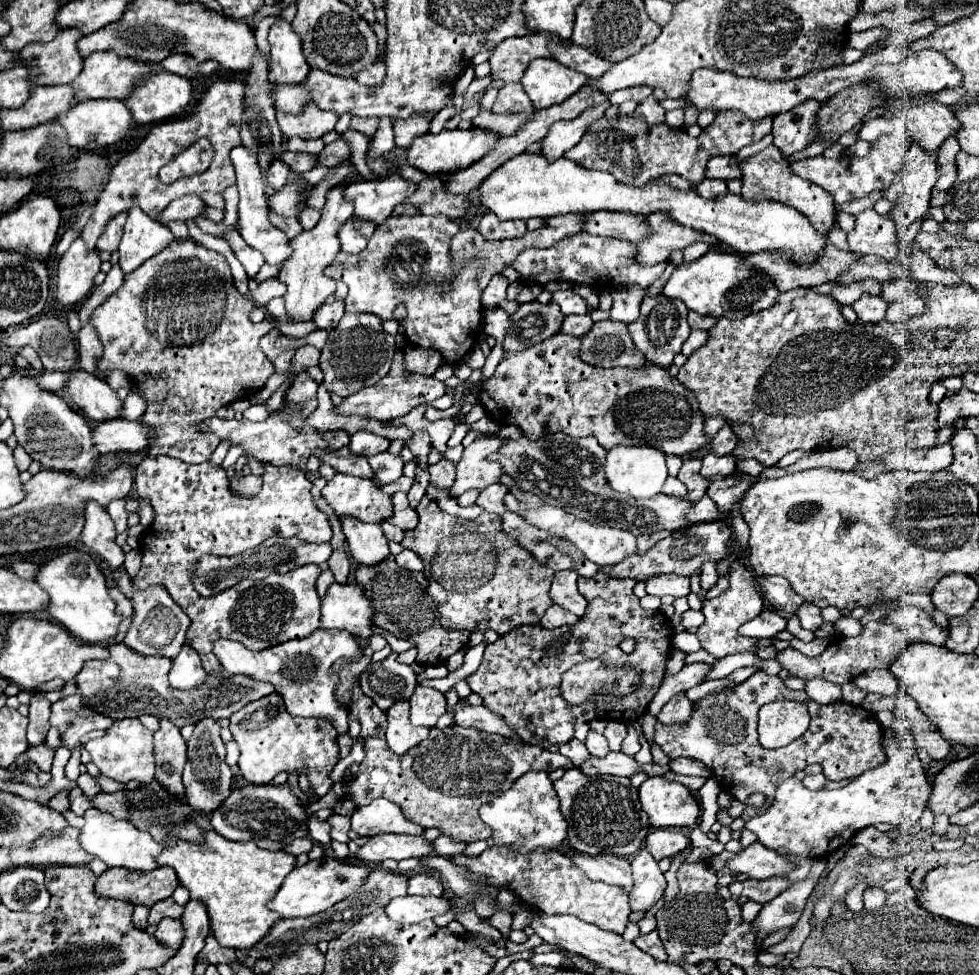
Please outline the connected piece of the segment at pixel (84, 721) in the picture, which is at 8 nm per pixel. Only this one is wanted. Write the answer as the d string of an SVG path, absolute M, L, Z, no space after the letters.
M79 695L63 697L57 703L53 703L49 721L53 727L59 729L63 747L67 747L69 751L73 751L81 743L81 737L85 733L95 731L95 729L105 731L113 723L109 717L97 715L95 711L83 707Z

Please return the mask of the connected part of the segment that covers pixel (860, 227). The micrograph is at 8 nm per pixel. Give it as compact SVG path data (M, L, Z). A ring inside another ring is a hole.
M867 209L857 215L855 229L847 233L849 249L859 251L863 255L881 255L889 259L885 247L879 247L879 219L889 219L889 215L879 215L875 209Z

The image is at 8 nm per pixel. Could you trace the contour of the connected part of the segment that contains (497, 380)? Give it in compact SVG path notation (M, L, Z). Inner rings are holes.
M557 333L545 343L521 351L505 351L493 377L477 383L477 397L489 419L501 425L521 427L529 439L539 439L545 433L567 433L573 437L595 437L603 449L615 445L647 445L665 455L695 453L711 443L703 431L703 413L691 389L679 383L663 367L645 365L643 369L603 369L581 361L581 337Z

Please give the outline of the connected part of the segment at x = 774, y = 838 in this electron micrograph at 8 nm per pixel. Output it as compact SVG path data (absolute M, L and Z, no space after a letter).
M895 731L885 733L883 747L887 753L887 763L865 771L843 789L811 791L797 777L791 777L777 785L773 805L763 815L745 821L745 829L753 831L761 845L795 863L795 869L783 875L783 879L787 879L791 885L807 879L813 859L827 857L839 847L847 845L857 831L879 823L897 827L915 825L919 821L933 789L925 777L921 761L915 749L901 745Z

